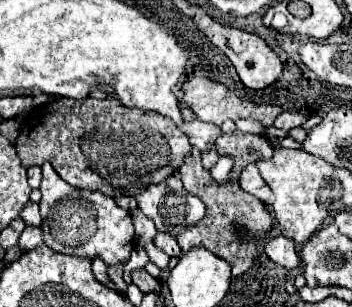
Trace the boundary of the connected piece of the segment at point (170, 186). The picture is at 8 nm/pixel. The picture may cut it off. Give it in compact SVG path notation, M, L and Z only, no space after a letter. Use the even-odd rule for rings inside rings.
M178 176L160 182L158 186L148 186L136 196L138 208L154 220L160 232L170 232L178 236L184 228L194 226L206 214L206 206L200 198L184 190Z

